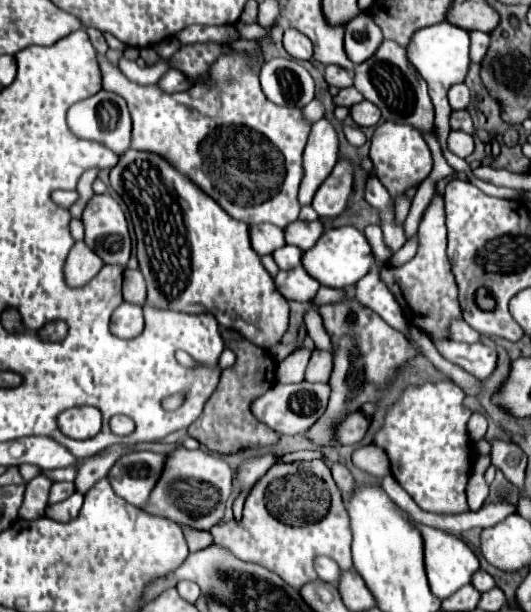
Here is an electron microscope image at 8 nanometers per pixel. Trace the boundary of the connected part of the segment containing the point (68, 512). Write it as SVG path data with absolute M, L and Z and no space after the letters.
M75 492L67 500L51 506L51 510L47 510L47 516L53 518L53 520L57 520L57 522L69 522L69 520L77 518L77 514L81 510L81 504L83 504L83 494Z

